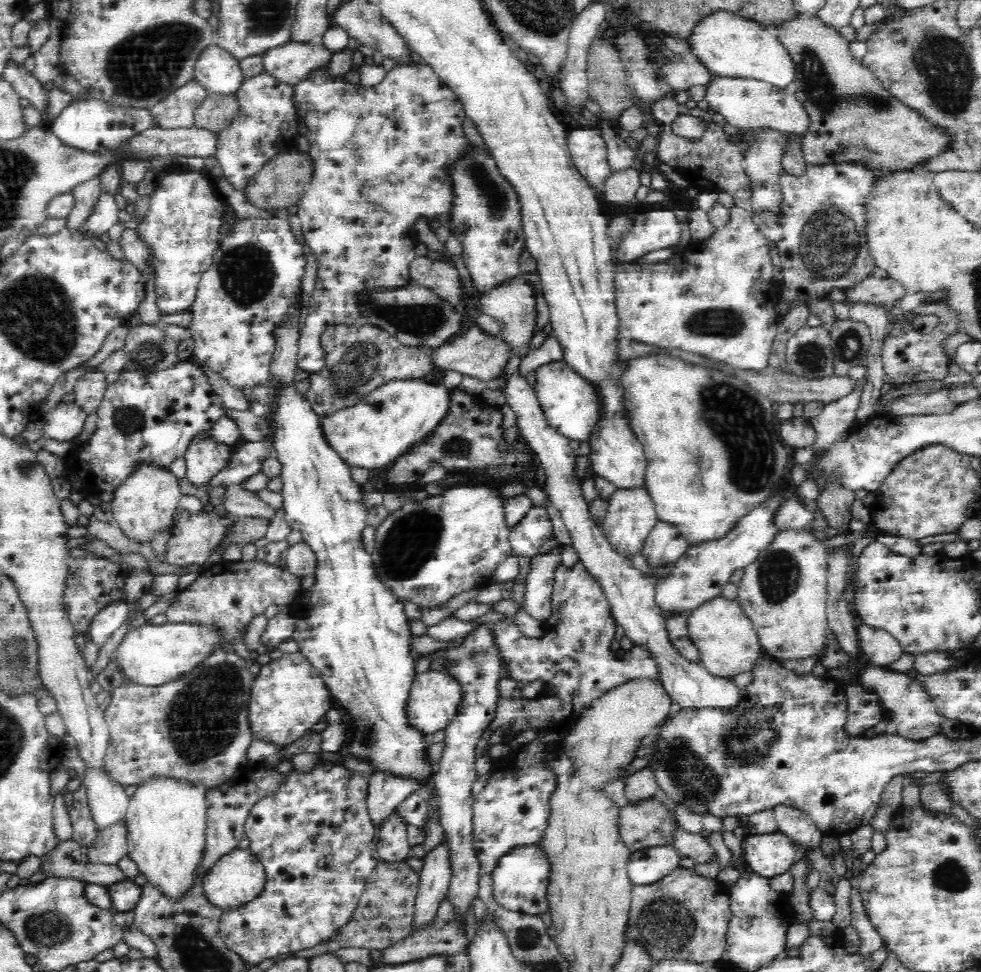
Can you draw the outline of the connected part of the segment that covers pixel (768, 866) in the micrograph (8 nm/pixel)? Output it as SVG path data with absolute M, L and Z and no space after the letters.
M783 832L746 835L743 844L746 867L770 878L782 874L796 863L796 848Z

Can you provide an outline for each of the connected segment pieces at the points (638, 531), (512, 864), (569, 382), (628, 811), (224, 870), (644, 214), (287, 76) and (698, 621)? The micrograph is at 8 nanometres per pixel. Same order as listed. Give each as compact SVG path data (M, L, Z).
M644 484L630 488L617 488L608 498L609 506L603 520L604 533L614 550L623 554L624 551L642 551L644 539L652 530L658 517L655 511L655 504L652 495Z
M519 844L510 848L504 856L496 860L489 872L494 900L512 912L536 916L549 910L547 886L549 883L550 862L537 844Z
M552 361L535 368L535 395L544 411L546 420L561 435L578 441L586 441L590 425L597 414L597 396L595 390L563 361Z
M653 798L620 810L620 835L631 853L652 845L670 845L670 829L671 816Z
M232 849L229 854L224 854L216 863L212 865L212 868L207 870L207 873L203 878L203 893L206 900L212 904L212 906L218 907L222 912L228 912L240 908L245 902L254 900L265 885L265 872L263 866L256 861L256 858L252 856L248 849Z
M642 209L634 220L634 229L617 248L618 261L633 261L660 248L678 248L682 228L672 209Z
M321 42L286 44L264 53L264 70L282 82L296 85L323 72L332 60L332 52Z
M721 595L694 610L688 633L696 646L699 661L714 676L732 678L736 674L748 672L763 653L750 618L735 601L728 601Z

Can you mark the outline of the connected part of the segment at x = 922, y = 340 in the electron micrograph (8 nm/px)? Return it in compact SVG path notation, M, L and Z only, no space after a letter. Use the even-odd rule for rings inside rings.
M937 299L925 301L913 311L907 313L899 323L894 323L889 329L888 335L882 340L880 362L893 380L904 380L906 377L916 375L923 381L926 378L939 381L946 376L950 360L944 355L940 344L946 336L955 334L957 330L955 316L947 311L942 302ZM920 317L937 317L938 322L933 329L924 332L917 329L915 325L916 320Z

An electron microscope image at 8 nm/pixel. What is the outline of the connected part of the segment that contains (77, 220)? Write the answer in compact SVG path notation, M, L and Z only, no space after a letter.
M99 177L84 182L71 190L74 204L66 226L70 229L77 230L78 227L85 225L87 218L90 216L91 208L96 204L99 194L102 191Z

